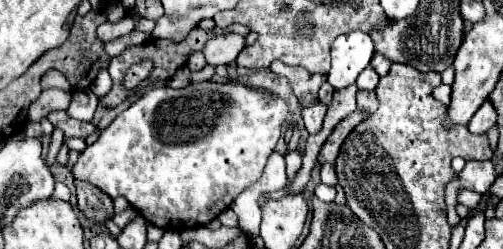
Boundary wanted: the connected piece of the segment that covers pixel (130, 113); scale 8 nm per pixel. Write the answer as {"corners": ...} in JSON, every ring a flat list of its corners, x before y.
{"corners":[[210,80,192,82,182,90,170,86,154,88,116,116,116,120,102,130,100,138,80,152,78,162,72,166,72,176,94,184,110,198,124,196,140,216,158,228,174,232,192,230,220,216,240,192,262,176,266,160,282,134,280,124,284,124,286,118,288,106,280,96,272,92,260,94,240,82,218,84]]}

